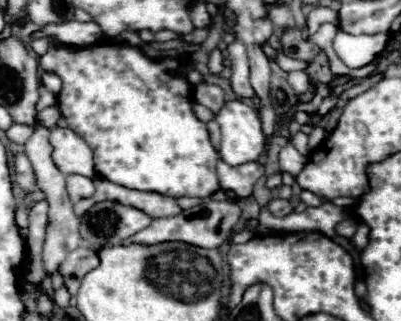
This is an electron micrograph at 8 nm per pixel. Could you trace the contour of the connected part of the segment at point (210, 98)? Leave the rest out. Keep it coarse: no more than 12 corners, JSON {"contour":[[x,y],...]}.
{"contour":[[209,84],[193,86],[193,100],[215,116],[225,104],[223,90]]}

